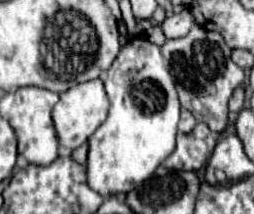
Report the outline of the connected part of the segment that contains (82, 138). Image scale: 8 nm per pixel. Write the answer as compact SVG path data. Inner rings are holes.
M100 78L78 84L66 92L62 92L58 104L52 110L58 144L66 150L74 150L74 148L82 146L94 134L94 130L106 120L106 114L108 114L108 98L106 98L104 84Z

